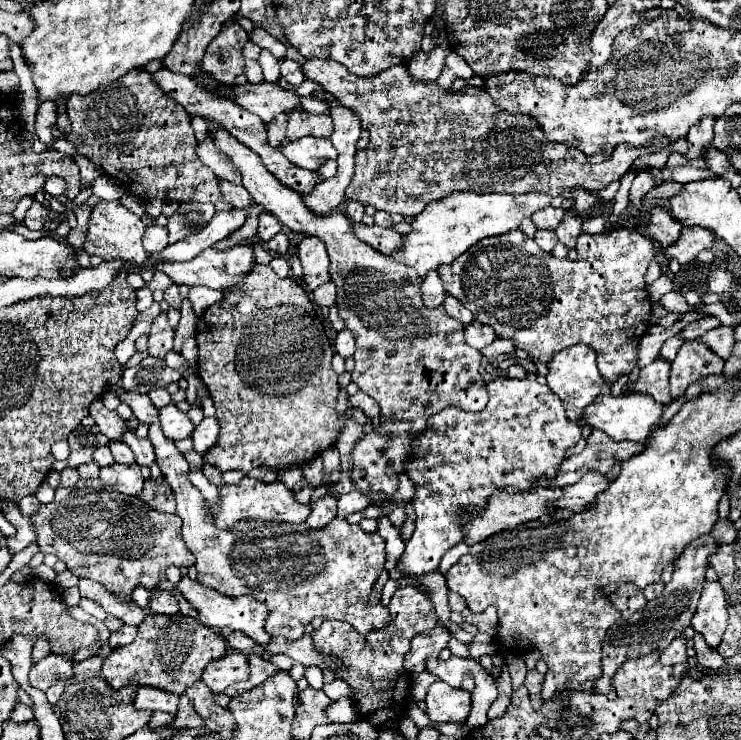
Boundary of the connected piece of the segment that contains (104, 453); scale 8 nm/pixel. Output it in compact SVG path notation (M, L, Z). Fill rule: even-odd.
M98 447L98 449L94 451L94 461L96 461L100 467L104 467L104 465L112 465L112 463L114 463L114 457L112 457L112 453L110 453L108 447Z

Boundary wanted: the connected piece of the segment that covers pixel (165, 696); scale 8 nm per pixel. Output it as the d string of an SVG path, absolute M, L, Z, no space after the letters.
M146 685L136 691L134 707L136 709L146 709L146 711L166 711L166 713L176 713L178 709L178 695L174 693L164 693L160 689L148 689Z

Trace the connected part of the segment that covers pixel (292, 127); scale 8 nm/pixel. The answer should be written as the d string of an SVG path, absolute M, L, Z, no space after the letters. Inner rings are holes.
M296 111L288 117L286 139L300 139L304 135L314 137L330 137L332 135L332 119L330 115L312 115L308 111Z

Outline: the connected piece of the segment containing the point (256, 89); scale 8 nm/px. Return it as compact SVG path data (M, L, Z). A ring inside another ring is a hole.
M246 83L242 87L232 87L236 103L250 113L256 113L264 123L272 123L276 115L290 113L300 105L300 95L290 89L280 87L278 83Z

